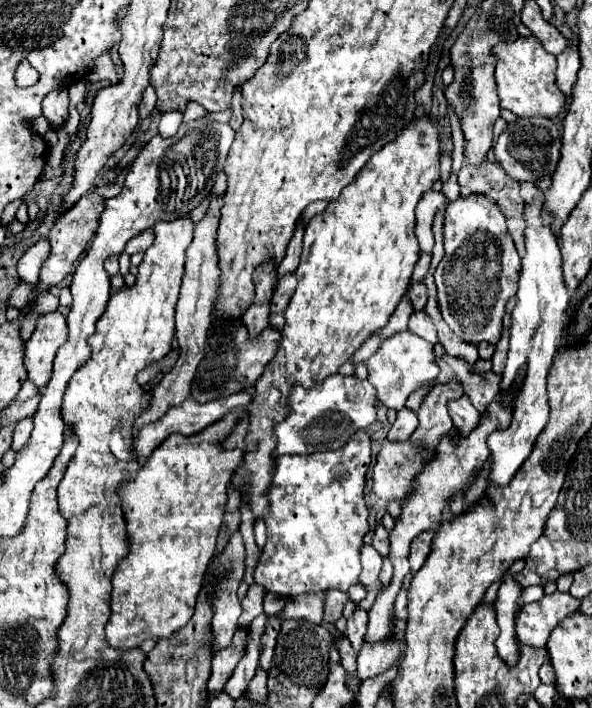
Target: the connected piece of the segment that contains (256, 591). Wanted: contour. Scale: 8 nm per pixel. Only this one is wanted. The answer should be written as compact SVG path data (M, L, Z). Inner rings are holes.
M252 585L248 589L248 595L242 599L242 615L240 615L240 627L250 625L254 617L262 613L262 603L264 603L264 593L266 589L262 585Z

